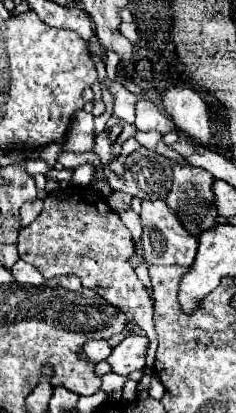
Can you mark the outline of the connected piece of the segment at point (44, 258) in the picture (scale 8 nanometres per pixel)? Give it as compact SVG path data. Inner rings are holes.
M72 185L68 189L50 193L44 201L42 213L18 235L18 255L22 261L28 261L36 269L40 269L46 279L68 273L80 277L84 287L94 289L108 303L128 313L132 323L136 323L148 337L146 367L154 365L158 345L152 319L154 309L146 287L128 263L130 255L134 255L132 235L98 191L88 185Z

